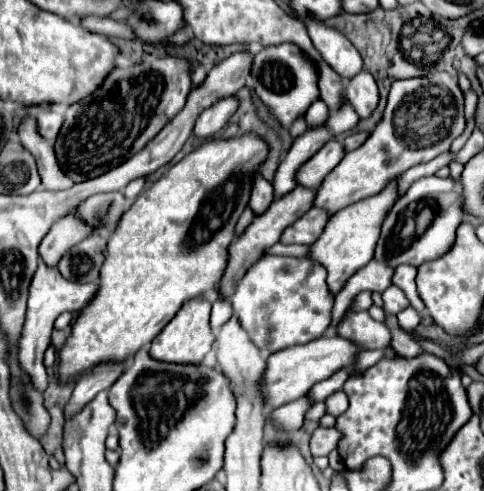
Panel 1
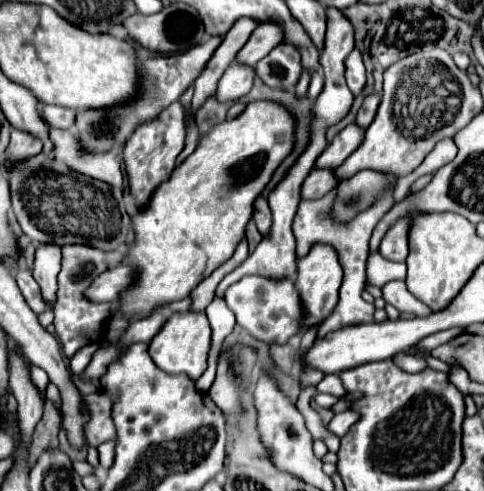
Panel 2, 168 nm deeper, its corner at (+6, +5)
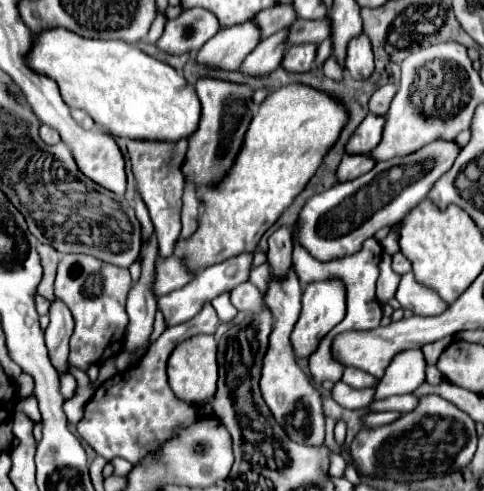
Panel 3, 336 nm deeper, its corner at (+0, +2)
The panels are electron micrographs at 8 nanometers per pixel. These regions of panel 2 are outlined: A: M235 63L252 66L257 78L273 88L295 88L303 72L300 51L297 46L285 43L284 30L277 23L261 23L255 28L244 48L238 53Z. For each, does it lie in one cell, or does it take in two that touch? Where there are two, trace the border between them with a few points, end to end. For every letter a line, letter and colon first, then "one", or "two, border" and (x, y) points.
A: two, border (284, 42), (276, 45), (254, 67)

